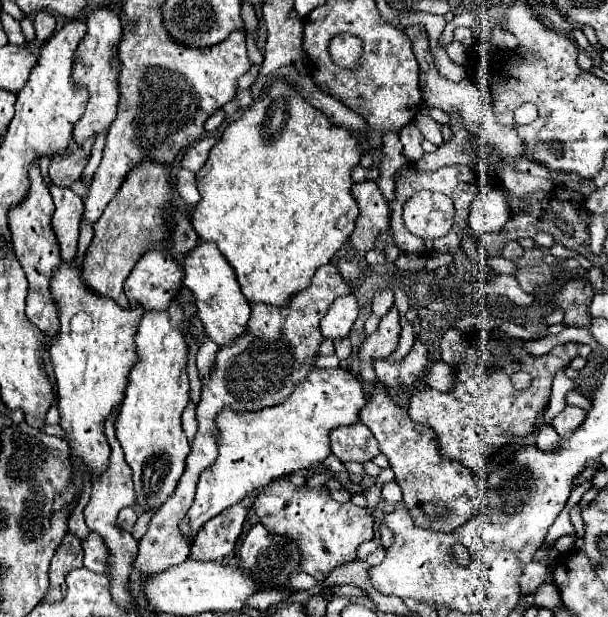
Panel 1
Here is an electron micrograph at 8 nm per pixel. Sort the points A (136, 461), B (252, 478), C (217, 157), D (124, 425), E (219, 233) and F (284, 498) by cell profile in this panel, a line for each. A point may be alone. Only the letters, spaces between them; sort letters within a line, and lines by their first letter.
A D
B
C E
F

